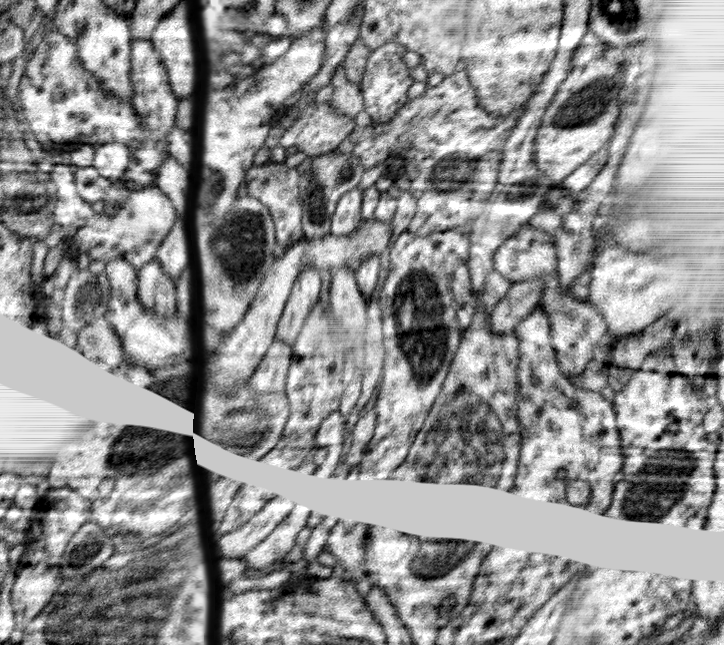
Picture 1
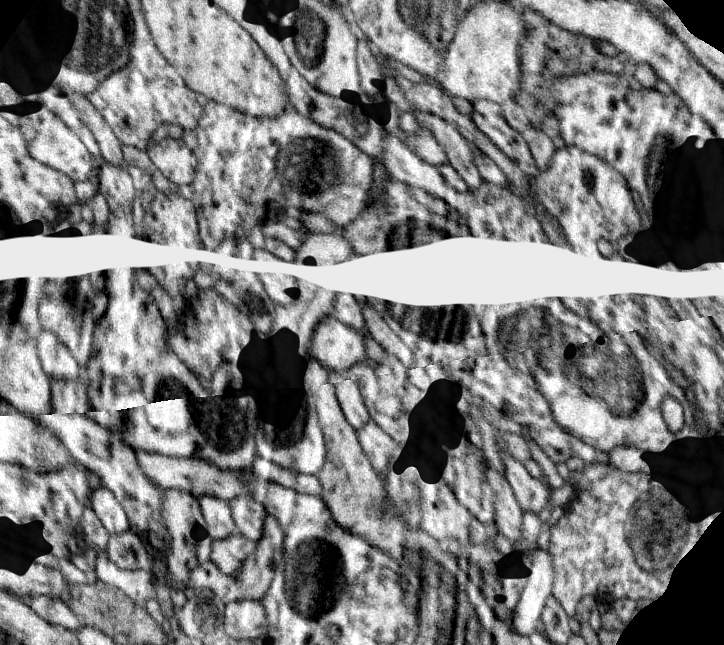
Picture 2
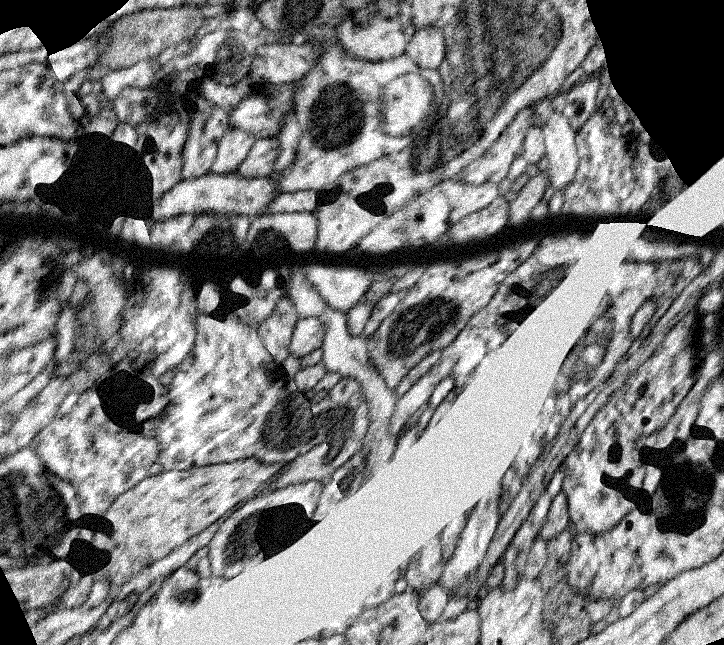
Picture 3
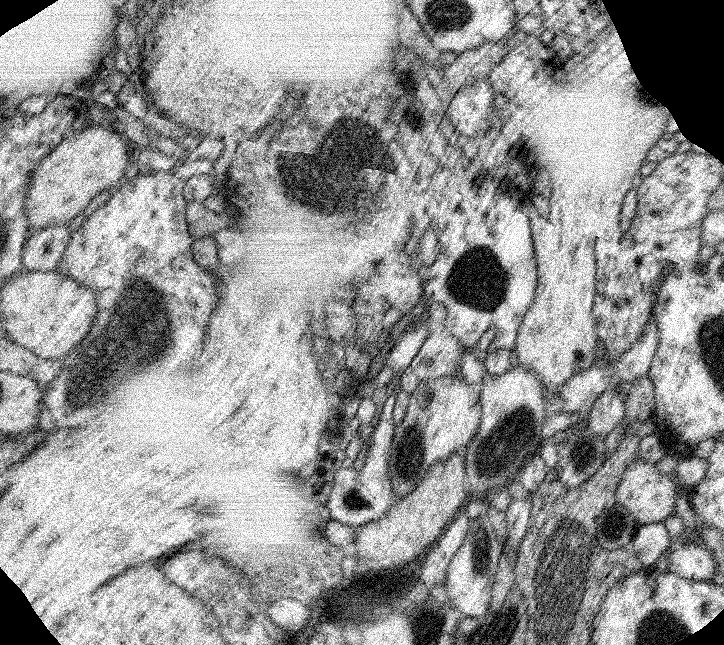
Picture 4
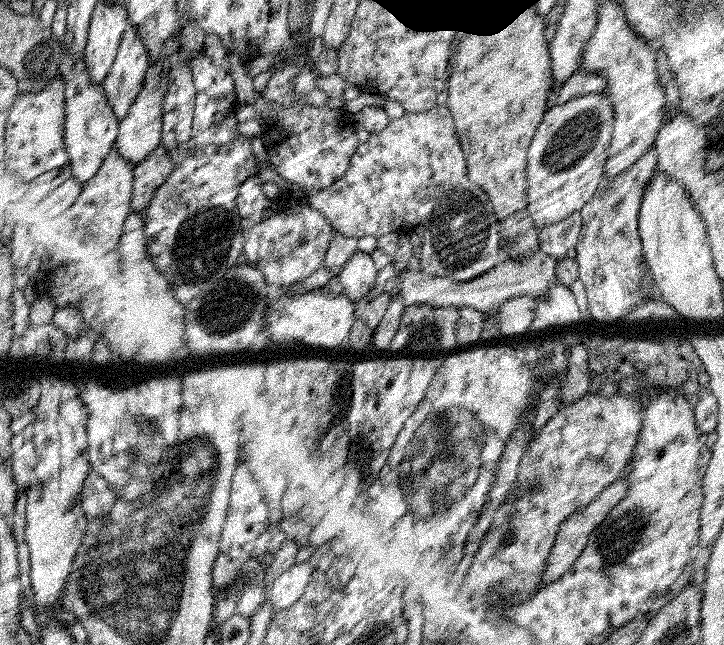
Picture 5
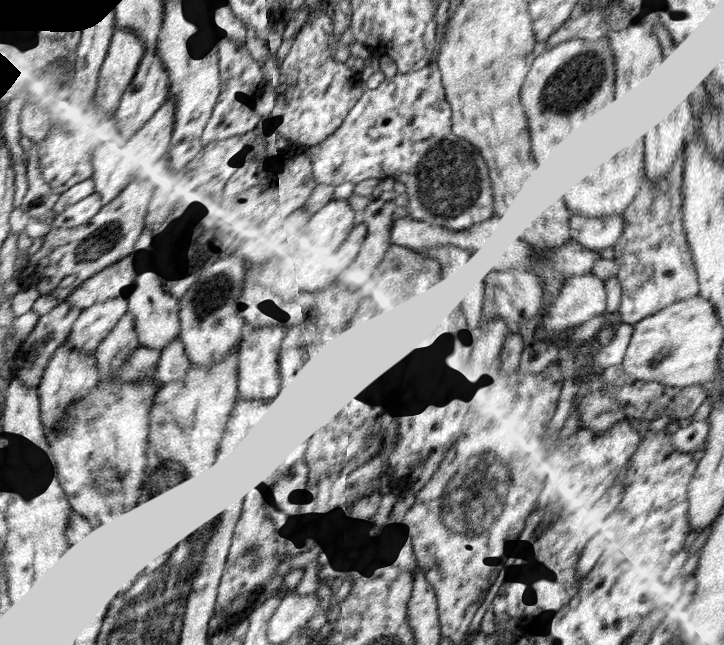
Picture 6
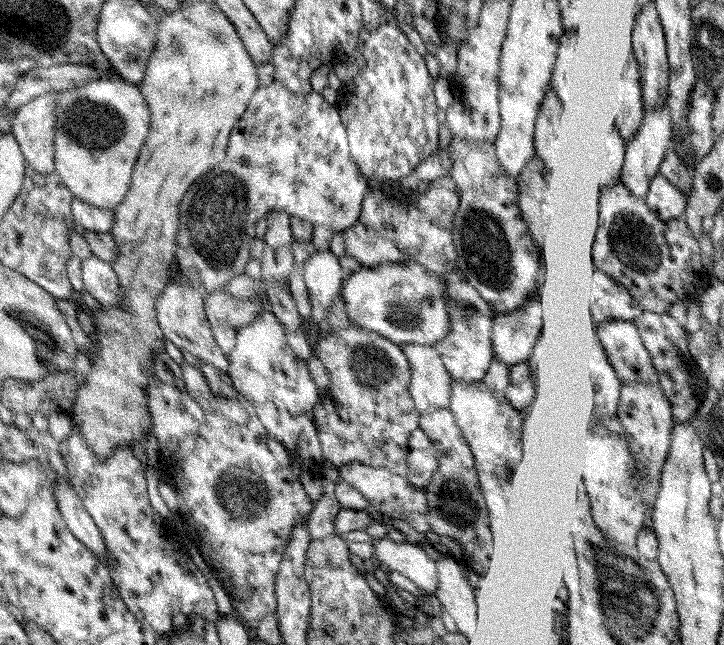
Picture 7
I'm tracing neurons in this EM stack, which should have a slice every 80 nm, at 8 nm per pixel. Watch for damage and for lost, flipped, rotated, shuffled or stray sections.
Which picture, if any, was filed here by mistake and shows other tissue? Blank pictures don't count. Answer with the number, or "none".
4

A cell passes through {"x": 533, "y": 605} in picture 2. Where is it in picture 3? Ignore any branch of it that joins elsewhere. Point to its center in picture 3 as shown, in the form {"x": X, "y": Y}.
{"x": 561, "y": 147}

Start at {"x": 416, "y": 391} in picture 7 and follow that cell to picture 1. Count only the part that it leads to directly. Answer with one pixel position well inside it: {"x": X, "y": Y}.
{"x": 308, "y": 288}

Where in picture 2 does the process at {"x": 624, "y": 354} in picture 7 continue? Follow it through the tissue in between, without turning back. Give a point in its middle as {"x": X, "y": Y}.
{"x": 219, "y": 519}

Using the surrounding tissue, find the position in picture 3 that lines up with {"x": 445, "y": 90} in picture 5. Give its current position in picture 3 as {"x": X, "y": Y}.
{"x": 145, "y": 478}

